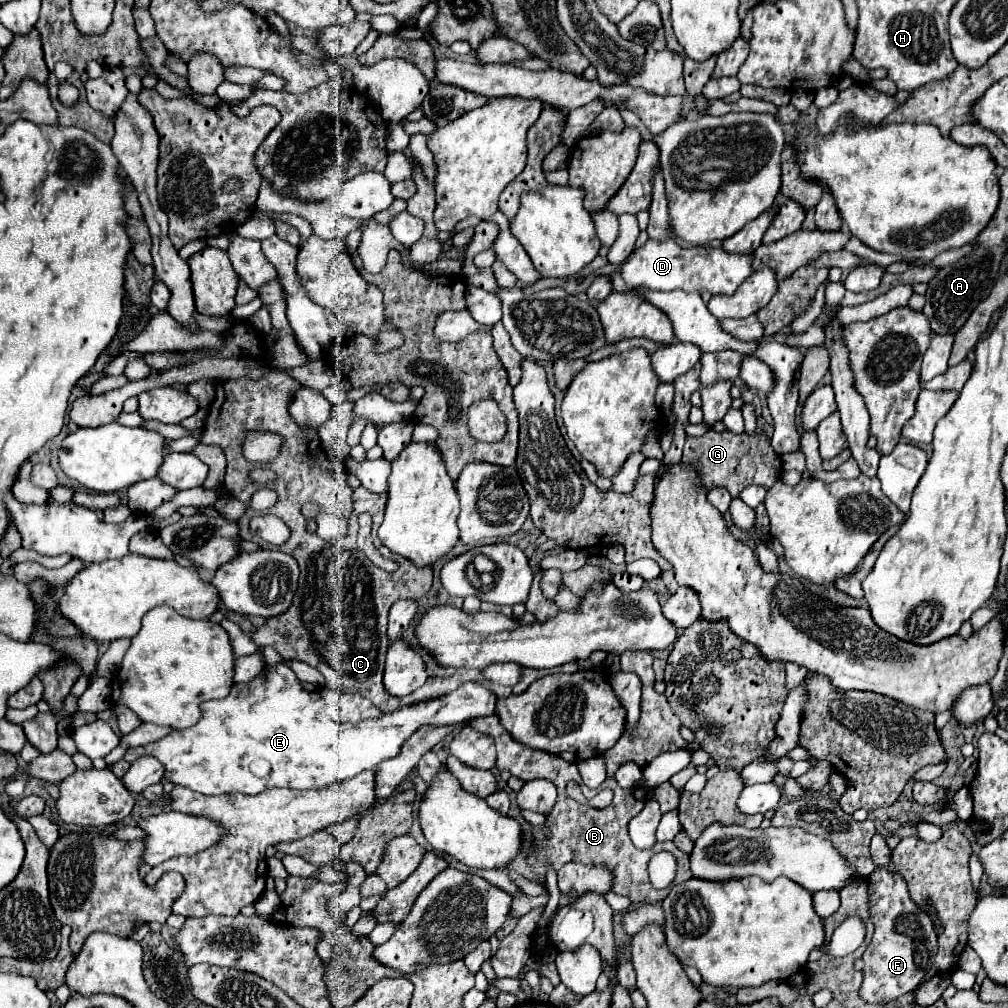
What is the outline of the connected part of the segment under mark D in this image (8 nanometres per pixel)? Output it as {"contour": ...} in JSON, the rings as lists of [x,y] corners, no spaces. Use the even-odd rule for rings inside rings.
{"contour":[[[648,239],[646,245],[638,247],[622,265],[622,277],[626,283],[642,283],[656,291],[702,291],[708,289],[712,295],[732,295],[740,283],[752,275],[752,255],[732,255],[722,249],[704,247],[680,247],[674,239],[656,241]]]}

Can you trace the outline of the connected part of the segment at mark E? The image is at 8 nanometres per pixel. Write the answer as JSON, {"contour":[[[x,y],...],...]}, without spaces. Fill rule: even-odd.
{"contour":[[[264,663],[264,669],[248,683],[234,683],[228,697],[224,699],[212,699],[212,701],[206,701],[204,705],[200,705],[202,709],[202,717],[196,725],[188,727],[188,729],[180,729],[180,731],[172,731],[170,735],[166,735],[164,739],[156,741],[156,743],[150,743],[150,745],[144,745],[144,747],[132,747],[128,749],[126,753],[126,761],[134,761],[134,755],[136,757],[144,757],[144,755],[150,755],[150,757],[156,757],[158,761],[162,761],[164,765],[164,779],[170,781],[172,785],[184,785],[196,793],[204,793],[204,795],[224,795],[224,793],[248,793],[248,795],[256,795],[256,793],[262,793],[264,789],[270,789],[270,787],[288,787],[288,789],[324,789],[328,785],[334,785],[334,783],[340,783],[340,781],[348,781],[352,777],[356,777],[358,773],[362,771],[368,771],[368,769],[374,769],[378,763],[386,761],[386,759],[392,759],[400,753],[400,747],[404,745],[404,741],[422,725],[432,725],[435,727],[454,725],[454,723],[462,723],[462,721],[468,721],[472,717],[484,717],[484,715],[492,715],[494,713],[494,705],[496,705],[496,695],[486,689],[484,685],[480,683],[464,683],[460,685],[458,689],[454,689],[452,693],[448,695],[442,695],[442,697],[434,697],[434,699],[428,699],[428,701],[418,701],[418,703],[412,703],[412,705],[404,705],[392,713],[382,713],[378,719],[366,719],[366,721],[360,721],[360,723],[336,723],[332,721],[324,711],[324,703],[322,703],[322,697],[318,693],[320,689],[312,683],[306,683],[306,681],[300,681],[296,677],[296,673],[284,663],[276,663],[276,665],[268,665]]]}

